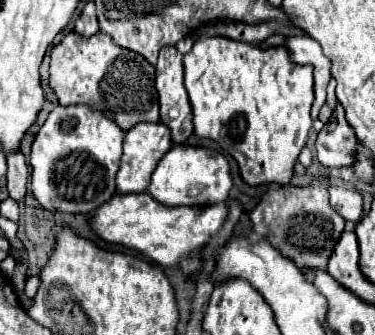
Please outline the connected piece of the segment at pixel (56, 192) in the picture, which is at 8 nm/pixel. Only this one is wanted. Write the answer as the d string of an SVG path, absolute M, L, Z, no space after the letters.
M84 104L54 108L38 130L30 152L36 200L48 210L72 214L88 214L100 208L116 192L114 176L120 168L122 142L124 132L102 112Z

